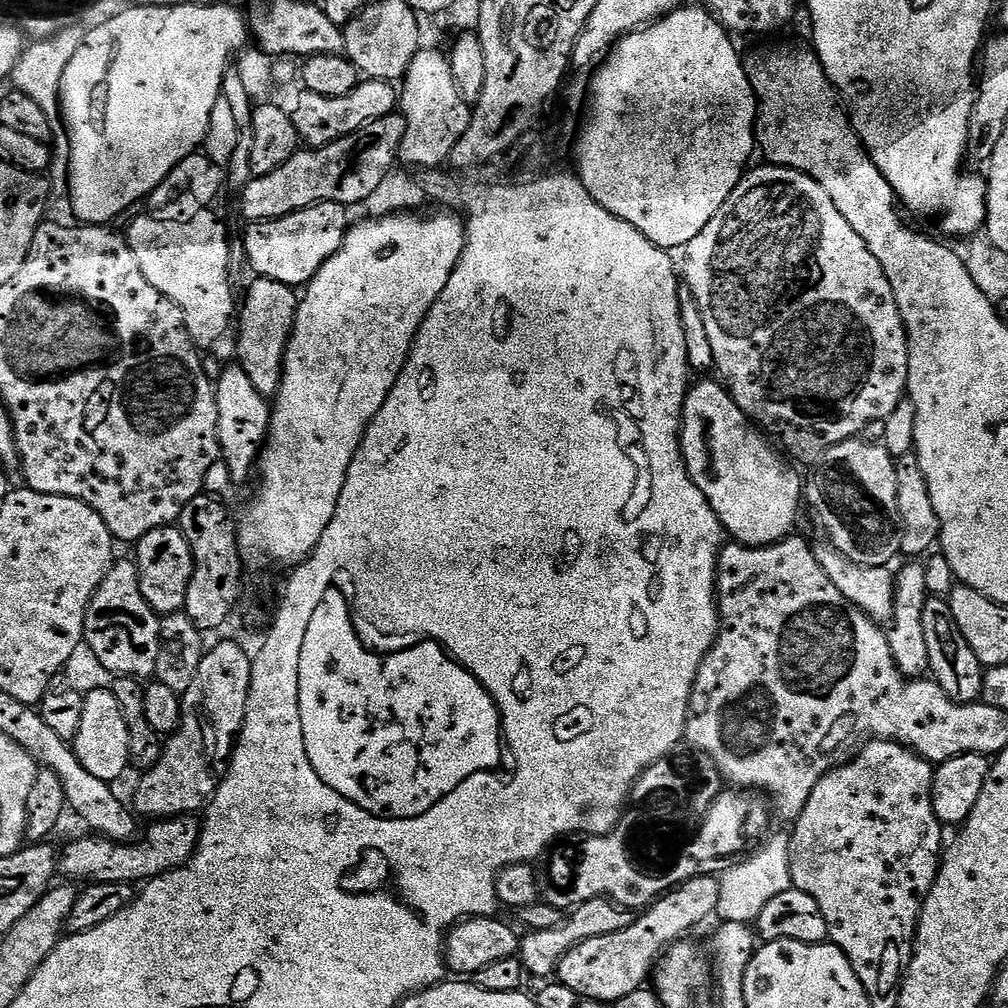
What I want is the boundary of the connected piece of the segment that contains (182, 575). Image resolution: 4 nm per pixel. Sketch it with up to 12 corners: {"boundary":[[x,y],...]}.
{"boundary":[[179,527],[150,530],[134,551],[142,598],[179,613],[194,554]]}

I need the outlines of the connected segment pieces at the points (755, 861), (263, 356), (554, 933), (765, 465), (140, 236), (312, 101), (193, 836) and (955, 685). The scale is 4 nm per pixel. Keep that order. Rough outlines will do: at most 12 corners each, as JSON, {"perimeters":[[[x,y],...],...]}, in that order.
{"perimeters":[[[791,835],[719,873],[715,915],[751,925],[792,887]],[[253,279],[238,308],[238,364],[275,397],[298,292]],[[603,896],[582,902],[557,928],[523,933],[529,977],[551,977],[574,946],[614,934],[637,913]],[[715,379],[680,449],[735,543],[793,535],[802,476]],[[210,211],[126,231],[200,350],[233,327],[228,228]],[[361,79],[350,94],[301,91],[290,115],[321,148],[393,115],[398,88]],[[199,815],[152,822],[144,841],[99,834],[58,860],[72,882],[147,882],[196,852]],[[947,599],[922,610],[931,679],[956,704],[984,695],[985,667]]]}

